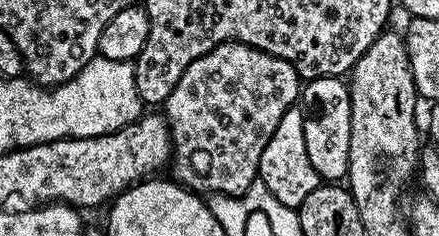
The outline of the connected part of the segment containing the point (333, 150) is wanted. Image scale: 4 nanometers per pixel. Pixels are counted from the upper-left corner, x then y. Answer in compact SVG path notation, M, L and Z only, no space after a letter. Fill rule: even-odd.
M332 75L308 80L303 87L303 110L306 114L303 135L307 137L307 155L311 157L311 165L315 165L315 173L325 181L344 180L349 173L351 157L351 97L348 82Z

